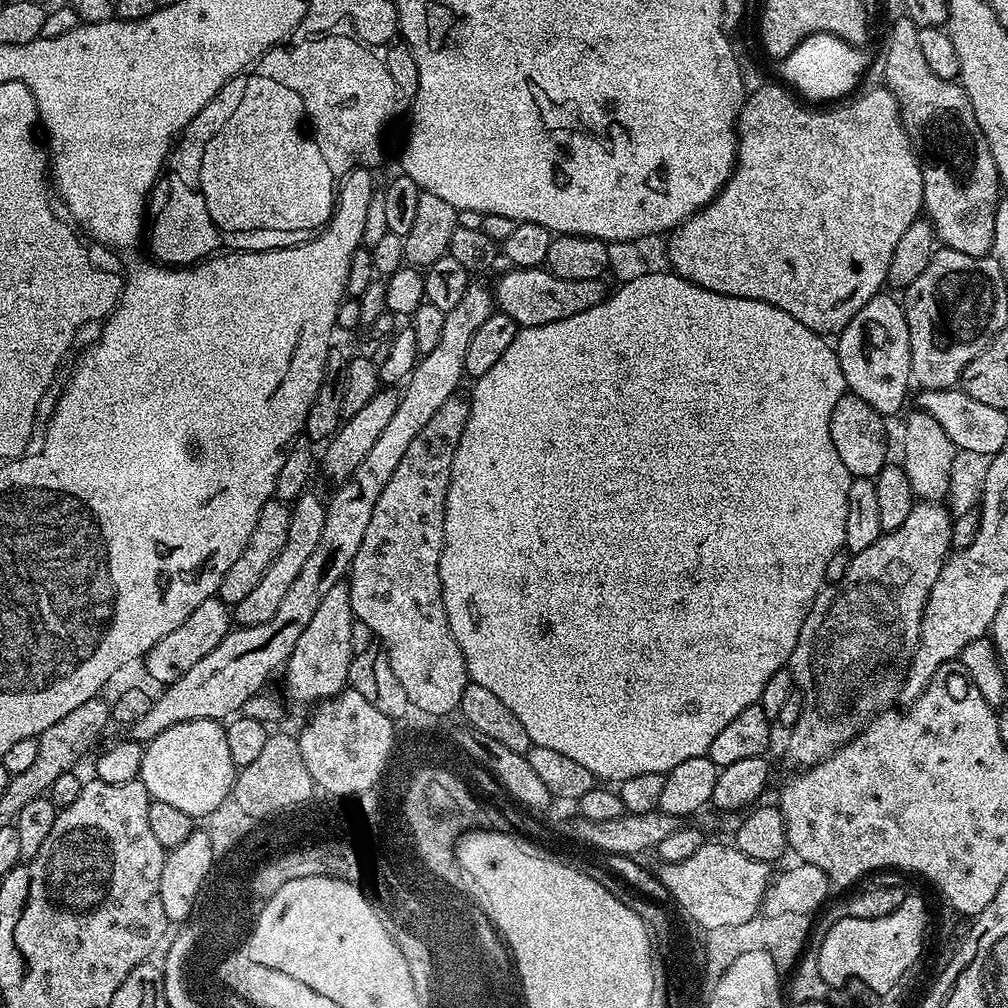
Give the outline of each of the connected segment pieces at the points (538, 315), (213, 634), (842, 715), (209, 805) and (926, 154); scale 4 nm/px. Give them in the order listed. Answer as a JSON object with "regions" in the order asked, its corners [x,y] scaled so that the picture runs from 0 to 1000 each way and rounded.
{"regions":[[[[509,265],[490,285],[490,302],[495,309],[502,311],[516,325],[542,323],[542,319],[554,319],[558,315],[569,315],[585,304],[593,304],[601,293],[598,277],[578,277],[569,279],[564,276],[552,275],[543,265],[513,266]]],[[[217,590],[204,593],[204,597],[192,601],[192,605],[188,605],[185,614],[173,621],[173,625],[169,625],[165,633],[153,637],[151,644],[141,653],[145,664],[149,665],[150,672],[163,681],[172,679],[177,673],[181,673],[181,669],[186,669],[198,654],[204,653],[204,649],[208,649],[208,645],[212,645],[212,641],[216,641],[216,637],[224,633],[231,619],[227,600],[221,599]]],[[[909,498],[906,499],[903,511],[891,526],[876,529],[867,538],[867,542],[859,542],[859,546],[848,549],[841,557],[839,569],[829,579],[821,579],[814,583],[804,605],[800,609],[800,617],[796,617],[796,625],[792,629],[792,637],[784,649],[780,663],[786,668],[786,677],[789,686],[793,687],[796,692],[796,704],[792,708],[792,716],[784,719],[786,726],[782,730],[782,754],[786,758],[791,758],[791,763],[807,762],[812,756],[823,752],[823,748],[831,745],[836,738],[842,738],[850,726],[865,713],[871,706],[878,705],[882,701],[884,694],[888,695],[893,688],[893,683],[897,679],[897,669],[900,667],[905,650],[910,641],[913,640],[913,622],[915,621],[915,609],[921,596],[923,585],[927,577],[931,577],[931,569],[935,569],[937,557],[942,551],[944,544],[944,516],[940,508],[937,505],[938,501],[933,498]]],[[[189,714],[169,720],[169,724],[161,724],[157,732],[146,735],[137,772],[145,780],[151,794],[160,794],[174,800],[176,804],[185,804],[185,808],[191,812],[205,812],[210,806],[217,806],[223,801],[230,789],[230,778],[234,774],[235,765],[224,737],[223,719],[217,714]]],[[[900,18],[884,21],[885,33],[881,36],[881,45],[877,48],[877,79],[881,90],[887,93],[887,97],[893,103],[893,116],[897,122],[899,133],[905,142],[905,148],[913,156],[913,168],[915,169],[915,192],[917,193],[916,213],[925,221],[925,228],[929,231],[930,239],[938,246],[954,248],[954,252],[966,252],[967,254],[979,254],[983,251],[984,241],[986,240],[986,212],[988,203],[993,195],[994,184],[992,174],[986,161],[986,153],[982,153],[982,145],[974,133],[974,125],[970,125],[970,117],[966,117],[966,105],[962,105],[962,97],[958,97],[955,87],[952,86],[948,79],[939,79],[927,73],[923,65],[919,63],[919,57],[915,54],[915,45],[911,43],[911,34],[913,29],[909,23]]]]}

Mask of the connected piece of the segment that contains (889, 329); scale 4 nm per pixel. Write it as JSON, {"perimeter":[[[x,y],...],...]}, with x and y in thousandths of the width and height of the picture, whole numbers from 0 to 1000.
{"perimeter":[[[880,292],[863,296],[831,330],[830,337],[833,338],[828,338],[827,344],[835,363],[838,386],[861,399],[877,415],[883,415],[896,403],[905,377],[903,327],[896,301]]]}

